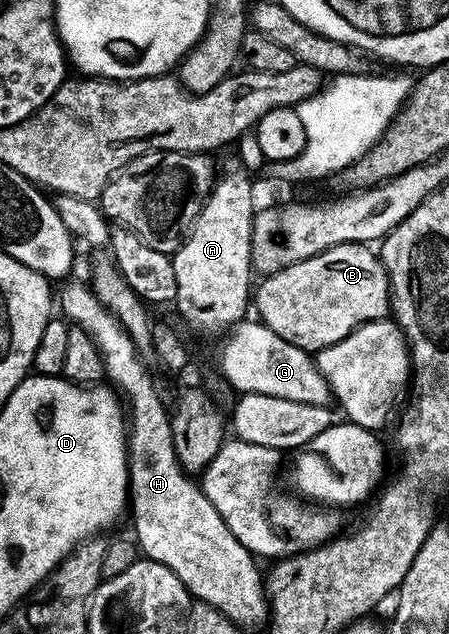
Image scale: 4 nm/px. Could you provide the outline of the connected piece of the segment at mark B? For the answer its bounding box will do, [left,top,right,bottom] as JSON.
[252,242,391,354]

